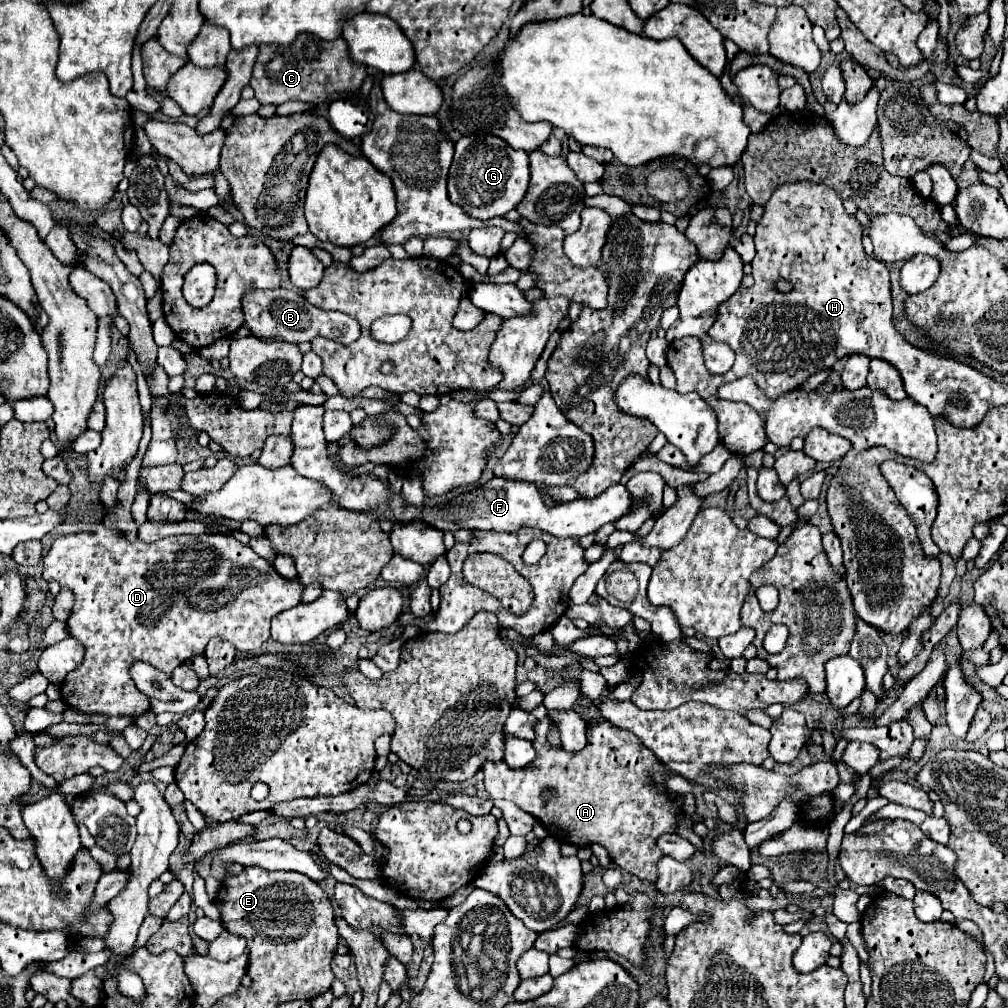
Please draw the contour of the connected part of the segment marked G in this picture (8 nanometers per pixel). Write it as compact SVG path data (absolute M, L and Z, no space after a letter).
M492 133L464 135L456 141L456 153L452 169L448 173L448 195L470 217L488 221L498 215L506 215L514 209L528 191L530 161L528 153L512 149L506 141Z

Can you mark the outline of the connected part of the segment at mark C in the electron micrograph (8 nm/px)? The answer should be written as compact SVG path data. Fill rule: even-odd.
M300 35L288 47L262 45L252 69L250 85L262 105L282 105L286 101L302 101L320 107L334 93L348 93L358 97L368 69L350 59L344 39L324 41L316 35Z

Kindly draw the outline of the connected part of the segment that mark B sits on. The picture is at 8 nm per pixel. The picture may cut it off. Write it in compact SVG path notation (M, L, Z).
M284 288L246 291L242 297L242 311L246 319L244 325L256 337L280 337L290 343L312 341L318 335L336 339L338 343L352 343L360 337L360 325L356 323L356 319L348 315L338 315L332 311L322 311L306 303L303 296Z

